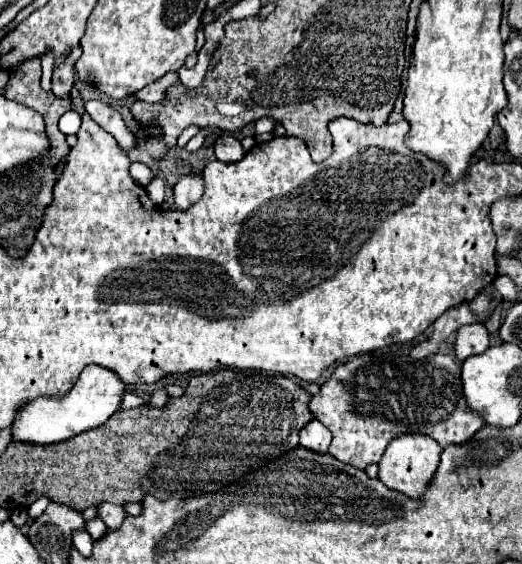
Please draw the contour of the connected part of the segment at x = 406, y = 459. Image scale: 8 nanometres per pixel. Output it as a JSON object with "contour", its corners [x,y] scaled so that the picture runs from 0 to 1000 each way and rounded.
{"contour":[[[768,770],[745,784],[738,805],[726,816],[726,851],[761,872],[772,872],[787,883],[803,883],[841,826],[845,801],[845,787],[818,770]]]}

